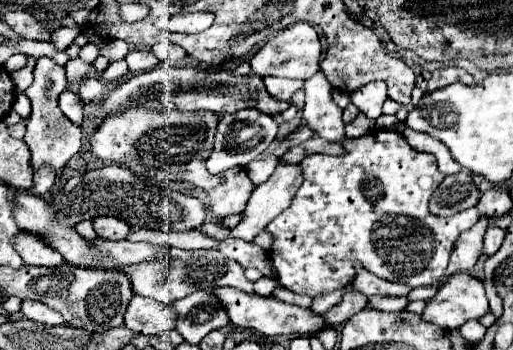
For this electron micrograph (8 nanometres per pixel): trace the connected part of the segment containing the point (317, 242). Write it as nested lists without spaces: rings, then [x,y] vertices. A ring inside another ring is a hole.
[[[321,71],[313,77],[305,79],[305,107],[303,119],[307,121],[309,129],[317,137],[325,137],[330,142],[338,142],[343,147],[343,155],[307,155],[299,165],[303,171],[303,183],[297,189],[291,205],[275,217],[267,231],[275,237],[271,245],[271,261],[277,271],[277,279],[283,287],[293,293],[315,297],[319,293],[331,293],[337,289],[347,287],[347,283],[355,277],[355,263],[359,261],[367,271],[375,273],[377,277],[403,283],[411,289],[425,287],[437,283],[447,269],[449,255],[453,251],[455,241],[467,229],[477,223],[477,209],[467,209],[455,217],[443,219],[429,213],[427,203],[431,191],[443,181],[443,175],[437,171],[435,155],[415,151],[399,131],[377,129],[367,133],[359,139],[348,139],[345,136],[345,124],[342,120],[342,109],[331,101],[333,87],[325,79]],[[397,217],[417,217],[415,223],[403,227],[397,223]]]

